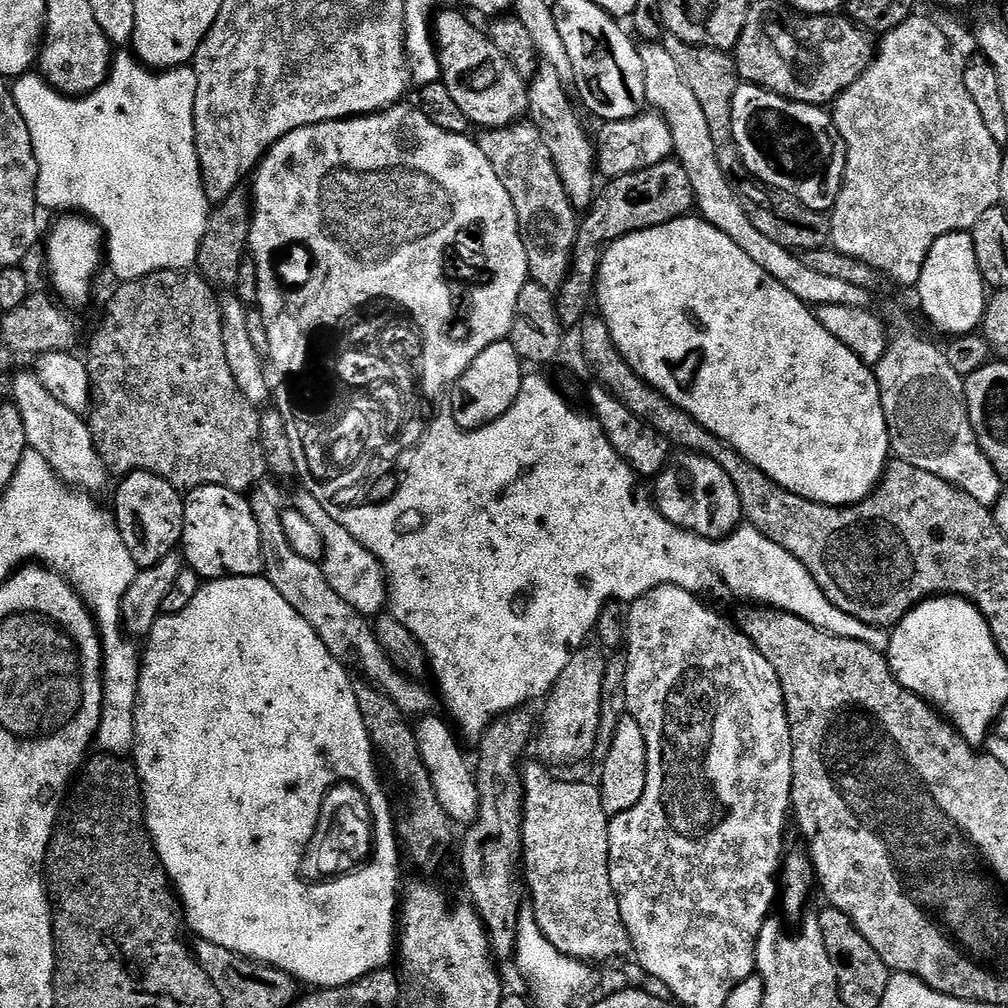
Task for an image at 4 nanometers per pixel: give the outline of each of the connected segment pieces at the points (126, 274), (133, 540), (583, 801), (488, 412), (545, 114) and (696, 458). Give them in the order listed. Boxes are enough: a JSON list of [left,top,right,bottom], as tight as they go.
[[11,55,210,281],[114,471,185,569],[522,772,630,962],[454,342,522,430],[528,61,596,212],[654,450,742,540]]

